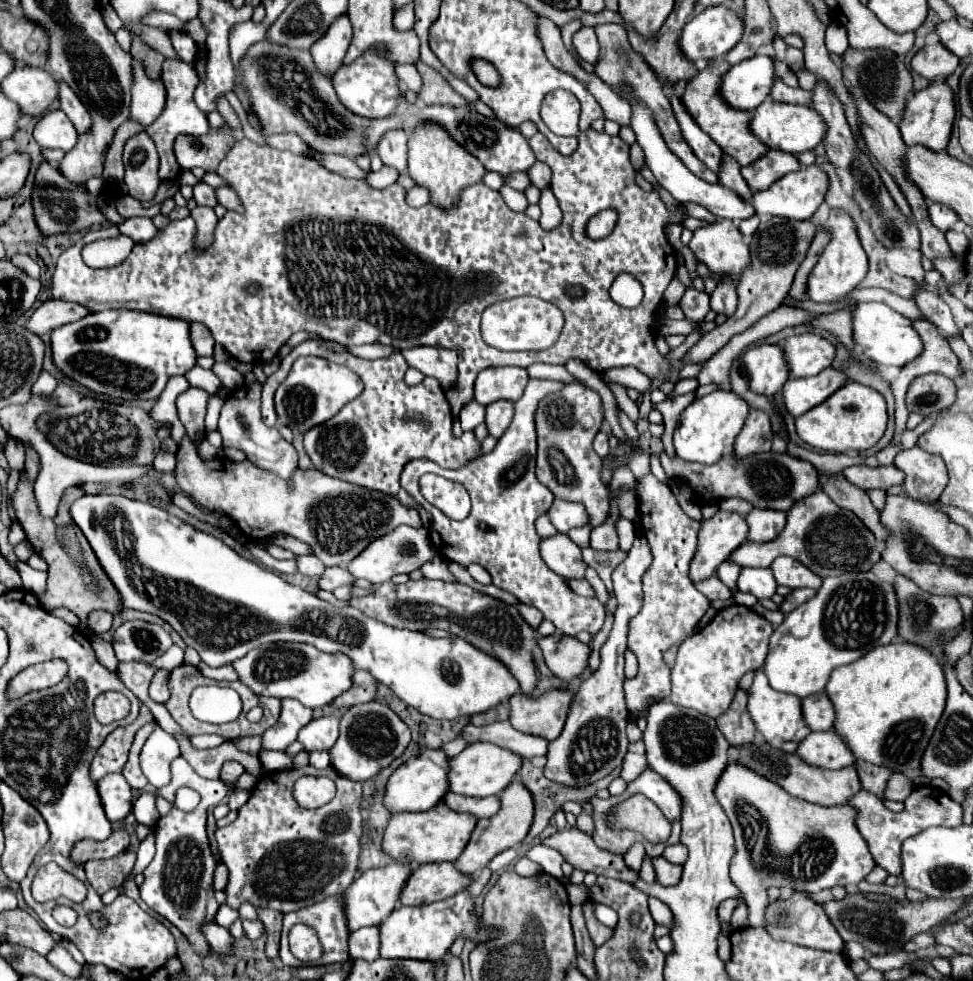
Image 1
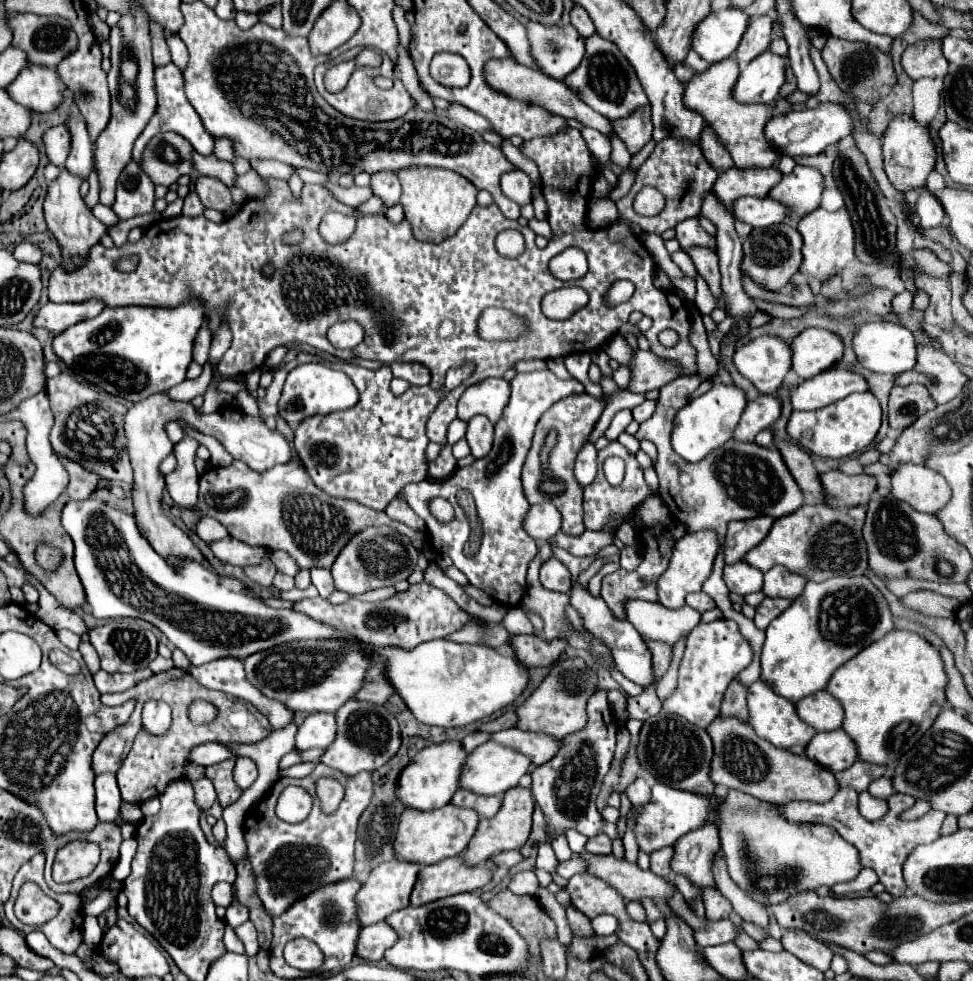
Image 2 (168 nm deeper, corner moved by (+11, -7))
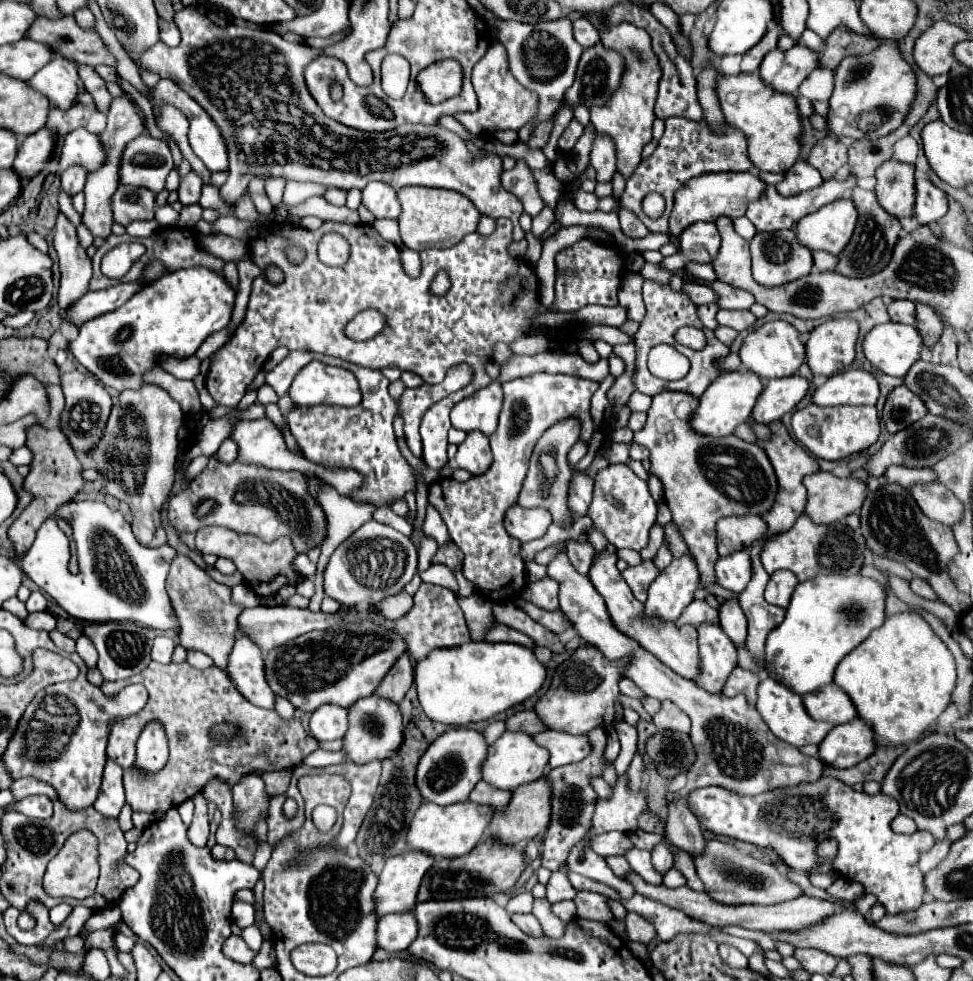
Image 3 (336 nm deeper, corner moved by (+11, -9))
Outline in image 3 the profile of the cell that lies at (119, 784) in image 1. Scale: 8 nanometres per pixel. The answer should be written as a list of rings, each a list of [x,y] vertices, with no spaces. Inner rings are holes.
[[[107,760],[101,792],[93,804],[93,808],[107,818],[117,818],[125,804],[125,792],[123,792],[121,778],[123,778],[123,768],[119,768],[115,762]]]

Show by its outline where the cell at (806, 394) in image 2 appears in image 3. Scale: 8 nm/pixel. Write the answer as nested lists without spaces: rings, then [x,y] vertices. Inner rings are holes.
[[[847,370],[833,374],[811,394],[811,402],[817,406],[875,404],[877,398],[879,384],[875,376],[865,370]]]

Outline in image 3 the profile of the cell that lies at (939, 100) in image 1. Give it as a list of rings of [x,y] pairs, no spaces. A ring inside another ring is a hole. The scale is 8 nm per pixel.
[[[885,160],[877,168],[875,194],[879,204],[897,218],[913,214],[915,202],[915,166],[897,160]]]

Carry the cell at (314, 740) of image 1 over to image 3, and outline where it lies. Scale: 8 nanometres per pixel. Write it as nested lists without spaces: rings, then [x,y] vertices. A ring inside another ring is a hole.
[[[321,706],[311,714],[311,734],[315,740],[341,740],[347,730],[347,710],[341,706]]]

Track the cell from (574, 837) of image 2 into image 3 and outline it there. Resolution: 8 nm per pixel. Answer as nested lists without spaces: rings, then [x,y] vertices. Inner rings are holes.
[[[605,832],[591,840],[591,850],[595,850],[599,856],[611,856],[611,854],[621,856],[621,852],[631,846],[633,846],[631,840],[623,832]]]

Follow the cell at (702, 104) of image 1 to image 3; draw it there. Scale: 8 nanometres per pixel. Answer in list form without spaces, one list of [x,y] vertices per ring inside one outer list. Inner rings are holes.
[[[755,72],[719,76],[715,90],[725,122],[743,132],[747,140],[747,154],[753,162],[753,168],[763,172],[787,172],[799,158],[797,136],[801,134],[801,122],[795,98],[771,90]]]

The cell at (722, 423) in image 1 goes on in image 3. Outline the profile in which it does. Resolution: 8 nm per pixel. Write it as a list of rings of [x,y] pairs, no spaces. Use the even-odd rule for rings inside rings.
[[[727,372],[717,376],[715,382],[711,382],[711,386],[703,392],[703,396],[699,398],[699,406],[695,410],[695,414],[691,416],[691,428],[697,434],[703,436],[713,436],[713,438],[721,438],[721,436],[731,436],[735,432],[735,428],[743,422],[747,422],[747,418],[751,416],[751,410],[755,406],[757,396],[761,394],[763,384],[759,378],[755,378],[755,374],[749,372]]]

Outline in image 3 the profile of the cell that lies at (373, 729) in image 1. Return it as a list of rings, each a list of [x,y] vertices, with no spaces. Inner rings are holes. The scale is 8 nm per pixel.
[[[371,694],[367,698],[361,698],[349,708],[349,730],[343,738],[343,752],[347,756],[347,762],[369,764],[373,760],[391,758],[393,754],[397,754],[401,742],[403,742],[403,720],[397,704]]]

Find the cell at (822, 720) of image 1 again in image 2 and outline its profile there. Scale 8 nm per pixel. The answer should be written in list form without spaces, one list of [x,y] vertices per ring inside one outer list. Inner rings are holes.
[[[827,690],[815,692],[797,702],[797,714],[817,732],[837,730],[843,724],[843,708]]]

